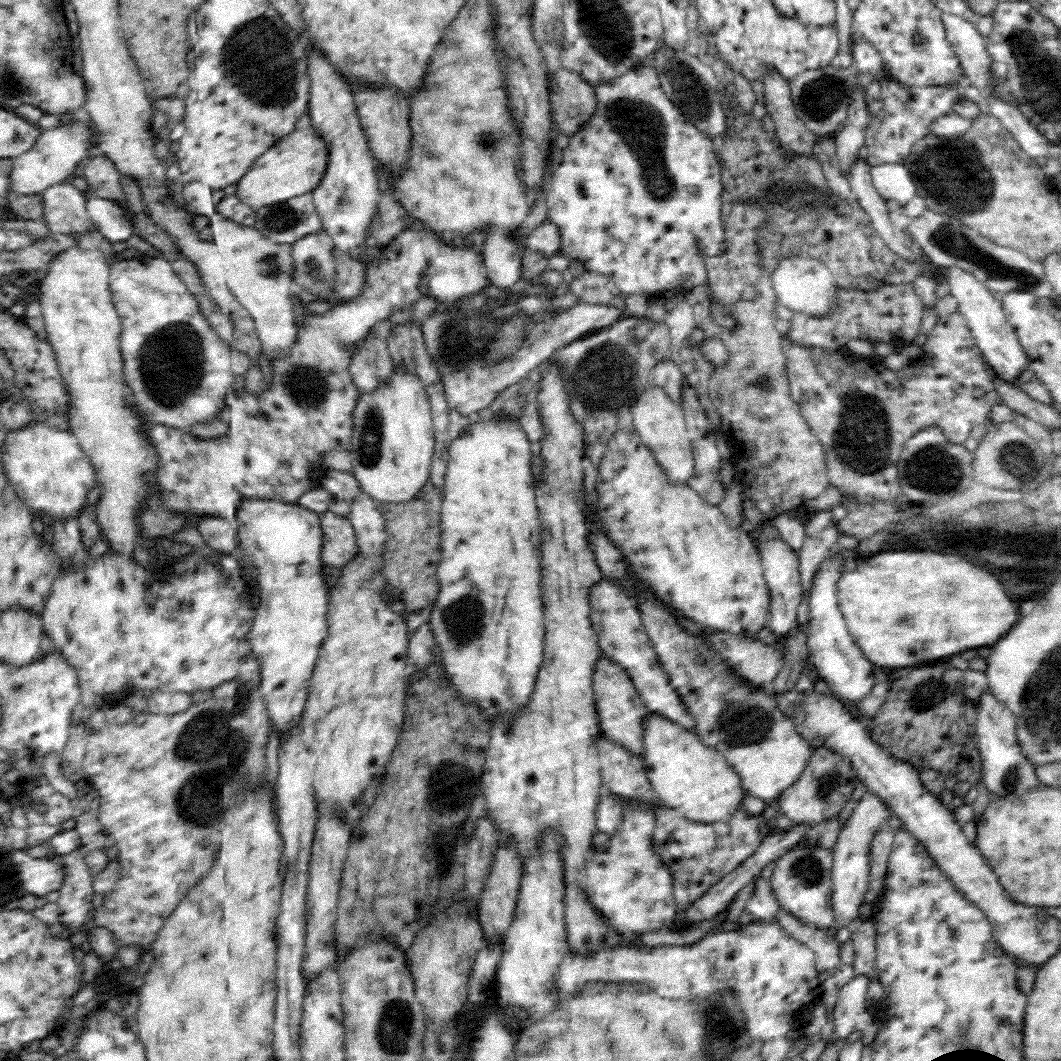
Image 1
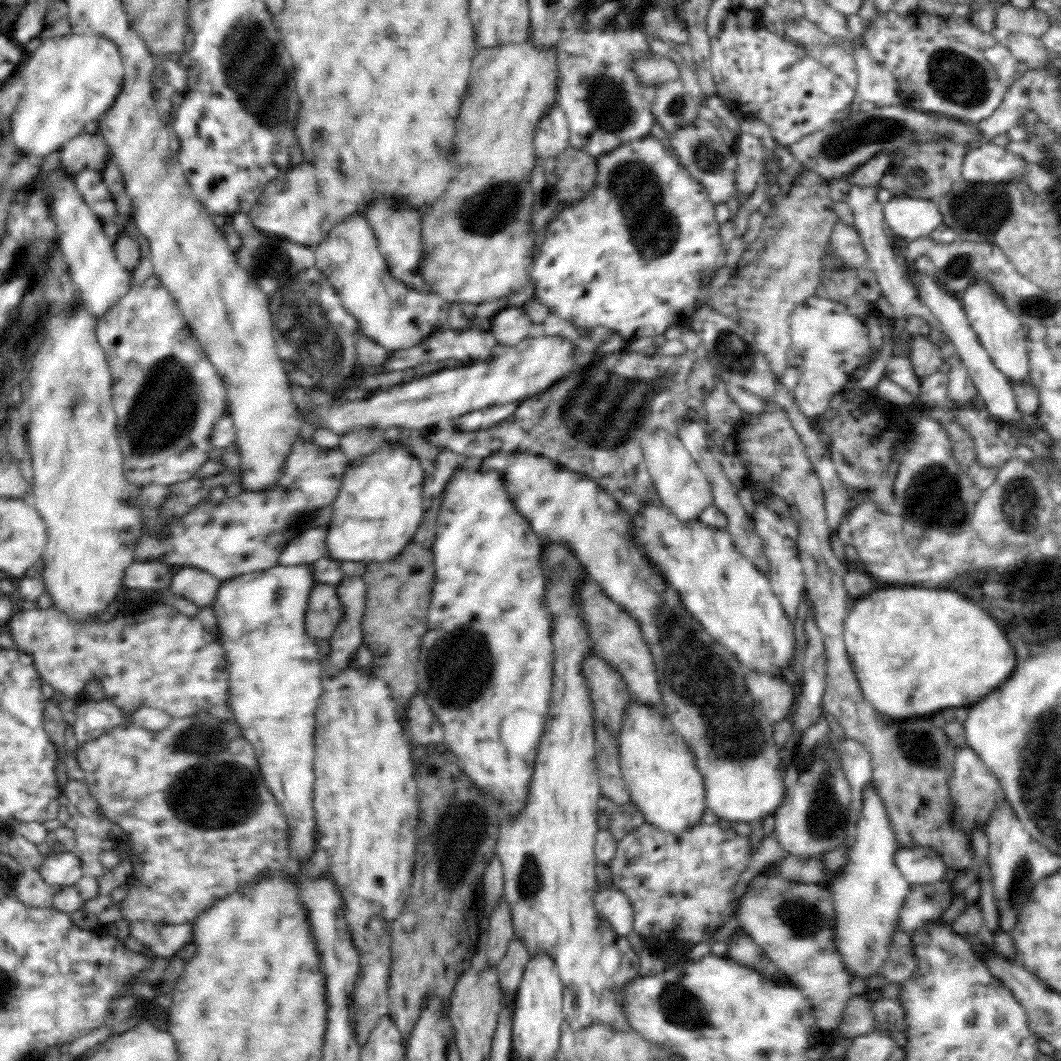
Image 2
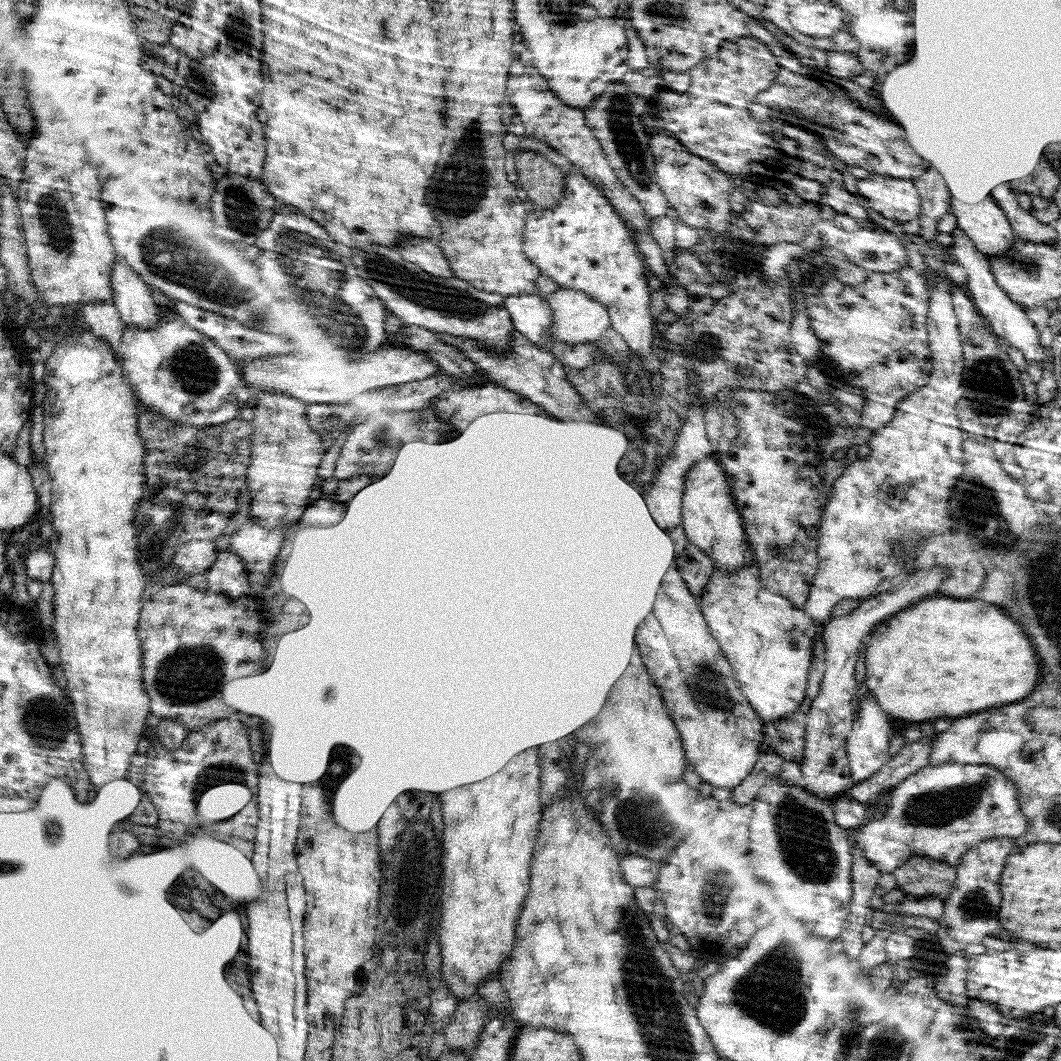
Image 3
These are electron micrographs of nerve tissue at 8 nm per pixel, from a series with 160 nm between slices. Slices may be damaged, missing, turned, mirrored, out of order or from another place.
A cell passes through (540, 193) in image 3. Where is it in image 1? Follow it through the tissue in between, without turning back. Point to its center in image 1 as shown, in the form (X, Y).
(572, 99)

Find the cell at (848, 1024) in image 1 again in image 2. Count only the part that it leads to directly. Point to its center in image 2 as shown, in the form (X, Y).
(869, 1051)

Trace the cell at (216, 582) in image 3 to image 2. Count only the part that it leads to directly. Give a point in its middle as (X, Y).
(190, 583)

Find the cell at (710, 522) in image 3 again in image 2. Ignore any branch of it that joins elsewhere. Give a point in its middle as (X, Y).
(682, 485)

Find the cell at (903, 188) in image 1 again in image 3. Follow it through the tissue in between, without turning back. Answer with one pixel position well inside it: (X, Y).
(895, 199)

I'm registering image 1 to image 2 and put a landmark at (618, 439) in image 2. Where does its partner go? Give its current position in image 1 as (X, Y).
(616, 416)

